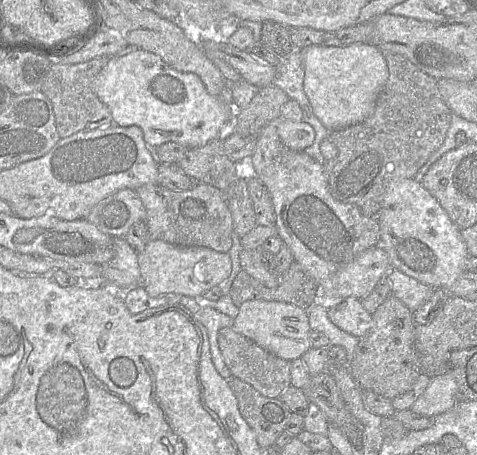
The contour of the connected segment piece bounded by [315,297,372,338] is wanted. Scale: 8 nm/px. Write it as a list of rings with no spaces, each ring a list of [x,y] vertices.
[[[358,298],[317,300],[315,303],[328,308],[328,317],[337,327],[358,338],[364,336],[372,325],[372,314]]]

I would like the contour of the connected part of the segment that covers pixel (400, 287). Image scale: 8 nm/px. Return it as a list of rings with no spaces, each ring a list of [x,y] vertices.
[[[390,269],[388,279],[391,295],[401,300],[412,312],[415,312],[432,295],[433,288],[404,274],[398,269]]]

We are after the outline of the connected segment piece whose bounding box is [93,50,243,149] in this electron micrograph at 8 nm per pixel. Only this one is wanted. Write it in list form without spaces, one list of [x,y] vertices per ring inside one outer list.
[[[137,50],[120,57],[111,56],[94,79],[93,91],[109,108],[115,125],[138,126],[143,132],[145,143],[150,147],[158,147],[168,142],[178,143],[188,149],[202,147],[220,138],[224,130],[230,127],[230,120],[235,119],[243,109],[239,108],[234,101],[231,105],[225,105],[207,92],[197,75],[179,72],[168,66],[159,56],[144,50]]]

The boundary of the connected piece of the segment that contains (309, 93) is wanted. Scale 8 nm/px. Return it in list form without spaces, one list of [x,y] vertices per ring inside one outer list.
[[[354,43],[336,47],[311,45],[295,50],[303,52],[304,92],[314,114],[329,131],[360,123],[373,113],[389,77],[386,60],[378,47]]]

